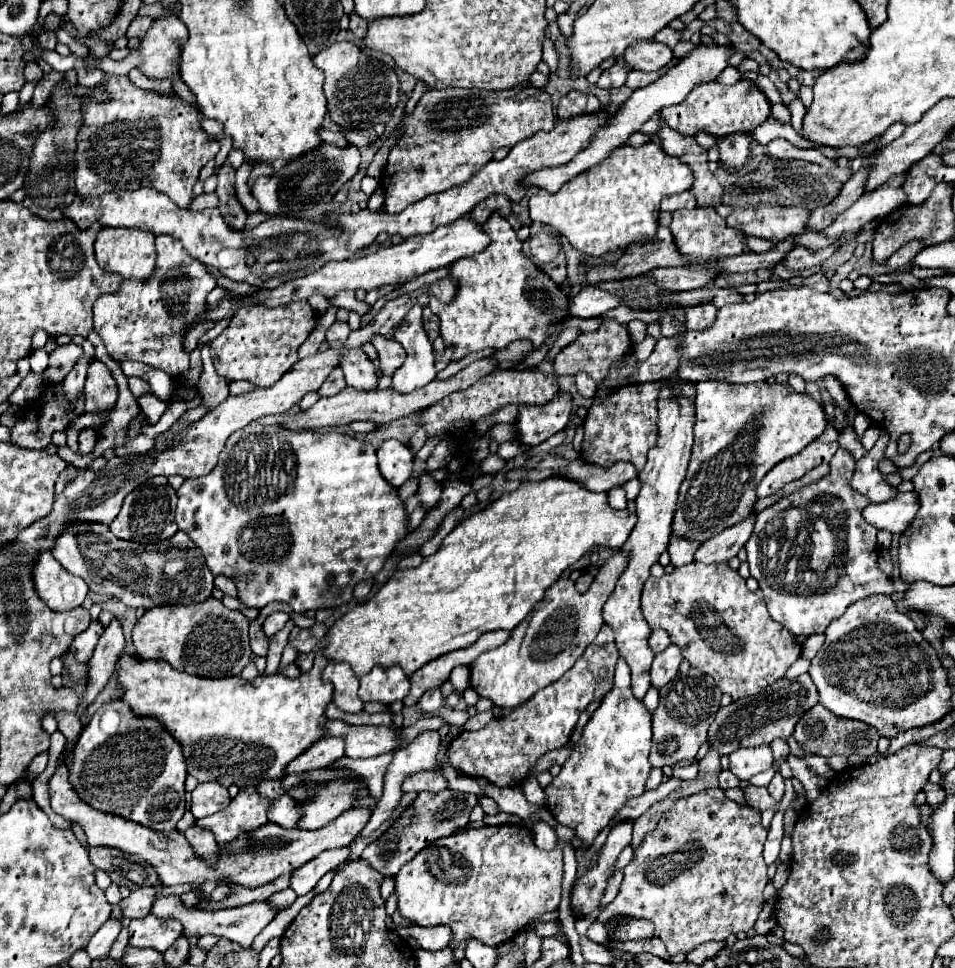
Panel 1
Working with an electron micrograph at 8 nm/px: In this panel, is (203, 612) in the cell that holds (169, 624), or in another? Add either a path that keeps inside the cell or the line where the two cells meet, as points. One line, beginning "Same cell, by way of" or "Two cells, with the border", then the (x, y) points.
Same cell, by way of (173, 634)

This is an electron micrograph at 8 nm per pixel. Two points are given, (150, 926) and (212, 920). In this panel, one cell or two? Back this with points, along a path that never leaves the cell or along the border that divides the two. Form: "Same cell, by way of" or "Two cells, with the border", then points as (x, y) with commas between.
Two cells, with the border (151, 912), (156, 917), (159, 917), (163, 920), (166, 920), (167, 918), (176, 918), (176, 921), (179, 921), (182, 924), (184, 930), (183, 936)

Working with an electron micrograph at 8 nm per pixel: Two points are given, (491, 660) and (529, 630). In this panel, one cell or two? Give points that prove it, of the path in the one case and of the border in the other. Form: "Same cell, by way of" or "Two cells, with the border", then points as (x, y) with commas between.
Same cell, by way of (520, 661)

